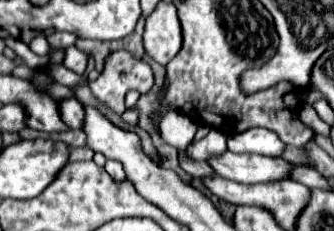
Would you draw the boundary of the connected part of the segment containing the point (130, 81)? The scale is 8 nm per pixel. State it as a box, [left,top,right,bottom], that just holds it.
[89,49,153,113]

